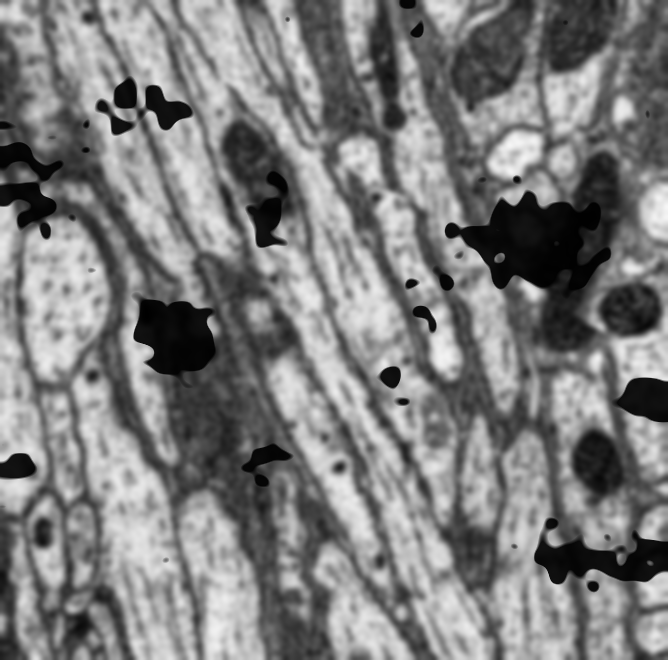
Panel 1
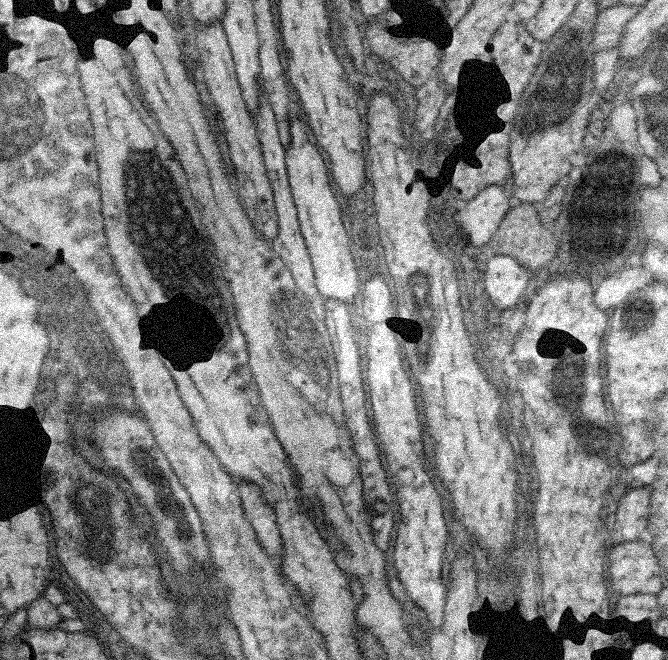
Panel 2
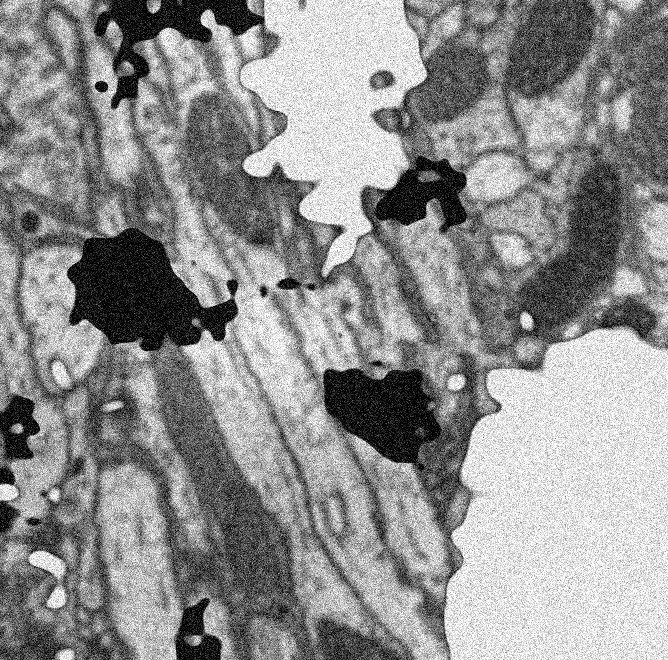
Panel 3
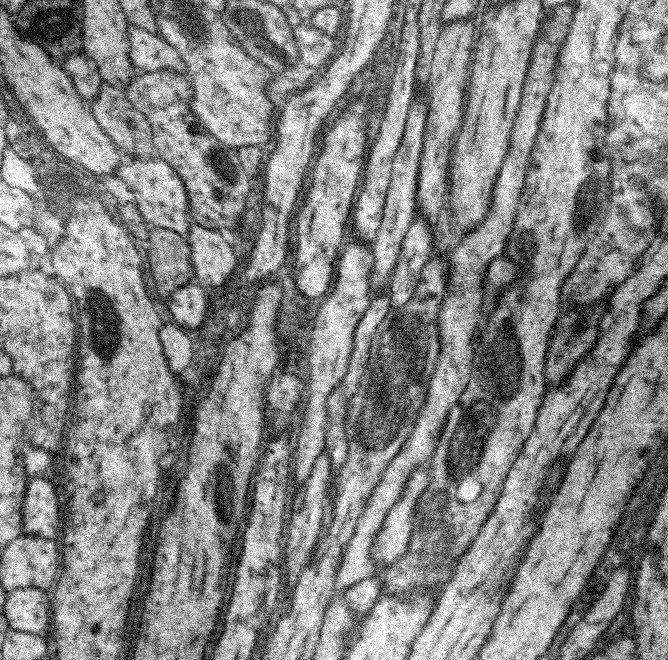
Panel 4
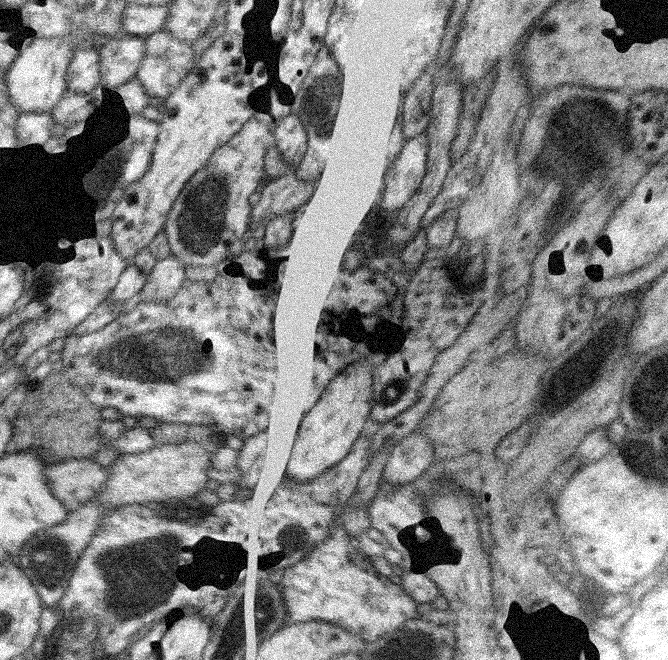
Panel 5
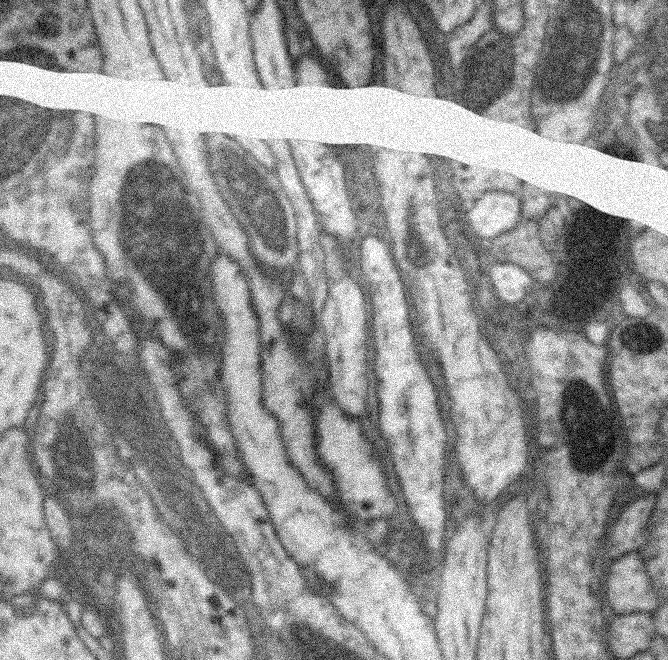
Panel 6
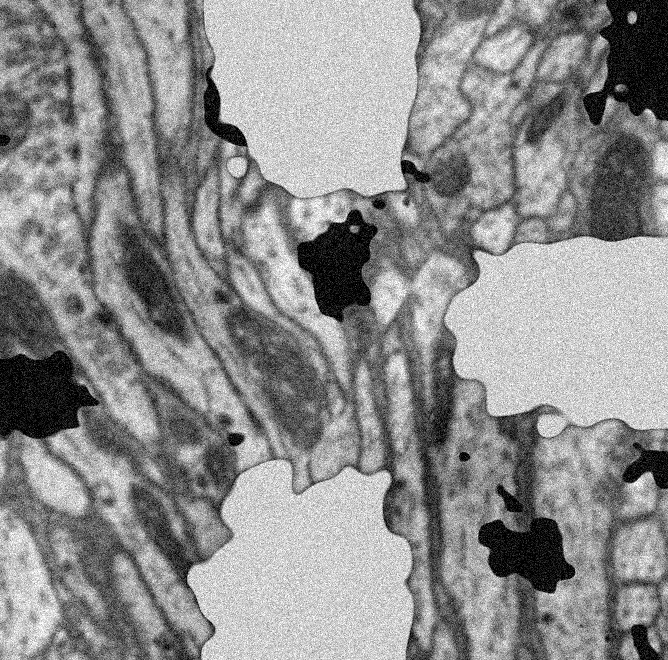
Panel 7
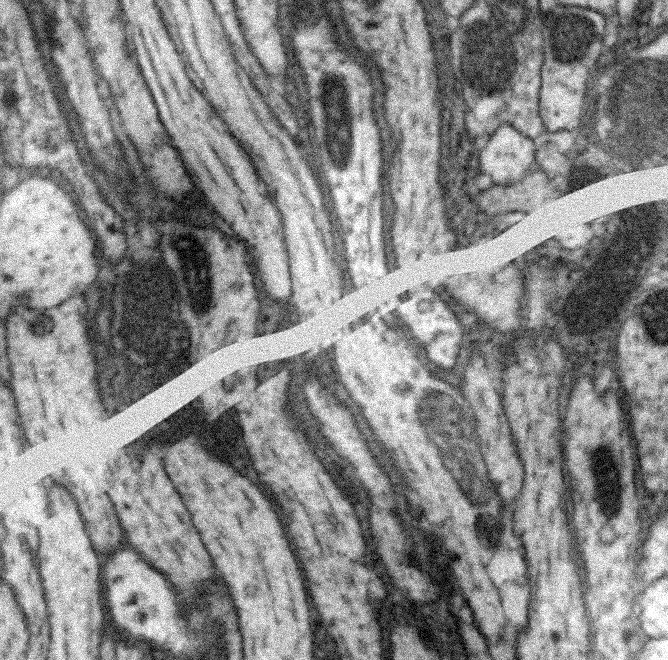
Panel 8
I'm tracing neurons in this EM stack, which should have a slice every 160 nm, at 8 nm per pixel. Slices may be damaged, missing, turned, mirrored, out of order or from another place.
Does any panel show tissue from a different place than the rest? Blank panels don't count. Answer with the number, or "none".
5

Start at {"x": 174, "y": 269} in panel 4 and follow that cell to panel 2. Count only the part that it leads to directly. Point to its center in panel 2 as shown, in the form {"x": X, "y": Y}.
{"x": 521, "y": 236}

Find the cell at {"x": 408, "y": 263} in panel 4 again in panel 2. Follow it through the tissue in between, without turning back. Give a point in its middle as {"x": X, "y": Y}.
{"x": 251, "y": 179}

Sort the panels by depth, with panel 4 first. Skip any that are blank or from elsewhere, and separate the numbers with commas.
4, 7, 2, 6, 3, 1, 8

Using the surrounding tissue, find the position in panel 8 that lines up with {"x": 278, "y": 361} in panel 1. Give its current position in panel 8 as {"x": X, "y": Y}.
{"x": 235, "y": 379}

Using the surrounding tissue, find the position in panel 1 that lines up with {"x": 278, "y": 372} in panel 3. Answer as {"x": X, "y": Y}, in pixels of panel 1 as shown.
{"x": 272, "y": 373}

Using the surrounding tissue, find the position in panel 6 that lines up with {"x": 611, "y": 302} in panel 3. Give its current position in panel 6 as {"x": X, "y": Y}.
{"x": 622, "y": 320}

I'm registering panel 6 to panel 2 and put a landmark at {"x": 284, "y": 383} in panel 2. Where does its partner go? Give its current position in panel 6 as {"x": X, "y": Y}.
{"x": 271, "y": 407}

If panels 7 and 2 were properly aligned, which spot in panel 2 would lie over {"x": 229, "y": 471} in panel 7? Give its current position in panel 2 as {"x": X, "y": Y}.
{"x": 224, "y": 458}

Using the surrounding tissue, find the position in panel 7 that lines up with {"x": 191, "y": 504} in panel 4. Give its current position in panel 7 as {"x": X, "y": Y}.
{"x": 473, "y": 475}

